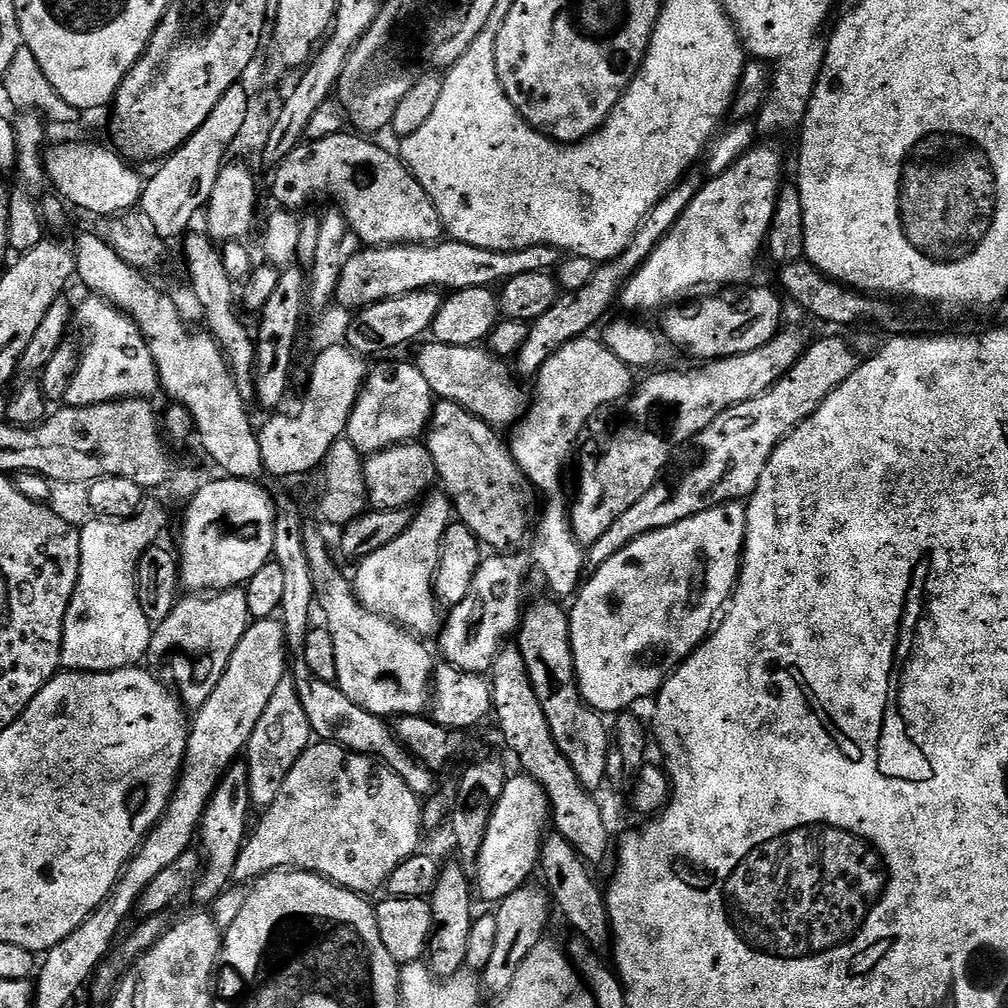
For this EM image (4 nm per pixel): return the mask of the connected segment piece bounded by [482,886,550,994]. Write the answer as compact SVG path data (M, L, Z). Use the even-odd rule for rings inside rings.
M525 886L514 890L506 899L499 901L498 910L495 909L494 915L498 922L498 934L494 941L494 951L490 957L490 962L482 970L482 988L485 993L502 994L510 985L514 974L518 974L518 966L530 954L538 942L545 939L548 928L548 904L550 908L550 896L543 887L532 888Z

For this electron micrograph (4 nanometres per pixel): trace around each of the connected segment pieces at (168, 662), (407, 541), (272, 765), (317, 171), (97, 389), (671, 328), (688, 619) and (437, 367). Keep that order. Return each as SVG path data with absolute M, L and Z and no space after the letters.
M243 587L226 588L215 594L188 594L185 600L177 599L174 610L170 610L170 614L162 623L155 625L147 659L156 663L155 671L171 685L179 696L181 705L188 710L198 710L204 705L206 698L214 694L214 686L218 686L218 678L226 674L226 662L230 662L230 654L234 654L234 646L242 642L242 634L246 634L251 620L250 606L246 602L246 591Z
M440 490L429 491L423 504L424 509L413 515L410 527L402 534L398 534L398 538L394 538L394 542L382 546L382 550L374 550L355 565L354 587L360 605L366 610L379 612L380 615L396 621L400 627L407 628L417 637L429 638L428 636L435 637L442 627L442 612L440 616L439 610L441 611L441 609L438 607L434 581L436 571L440 569L440 549L444 543L444 531L449 524L453 523L454 509L451 500Z
M285 674L275 687L274 695L263 711L258 726L254 728L254 734L251 735L246 749L248 785L253 807L263 810L273 804L290 770L311 745L313 736L312 728L296 692L296 684L290 674Z
M341 132L334 135L328 135L322 139L311 141L306 147L302 146L297 149L296 154L288 157L279 165L275 172L273 173L274 182L272 184L272 192L279 204L279 207L282 207L286 210L298 210L300 206L308 203L312 196L318 195L320 192L328 192L330 194L336 194L340 204L340 210L344 213L346 217L349 229L354 236L358 236L363 242L363 245L367 247L388 247L389 244L429 244L437 243L444 232L443 224L440 221L440 213L433 204L433 200L429 198L429 195L426 194L426 190L421 183L418 182L416 178L413 177L413 174L405 165L403 161L393 152L388 152L382 150L381 147L375 144L375 141L371 139L362 137L361 135L352 133L352 132Z
M104 306L104 309L92 320L92 341L88 349L79 357L76 373L69 382L67 403L74 408L105 404L111 400L126 400L129 398L152 398L158 392L160 383L156 372L154 358L151 357L151 346L140 332L140 327L119 308Z
M745 287L737 296L723 300L716 296L701 304L688 304L685 308L672 306L663 313L664 332L662 336L669 345L677 344L692 356L701 356L701 361L719 360L725 356L746 354L758 350L776 337L782 328L782 300L768 288Z
M733 502L694 514L694 518L686 518L674 526L648 532L631 540L602 567L595 569L592 577L587 577L575 597L572 612L570 608L570 627L576 684L581 698L596 712L619 714L647 696L648 699L655 697L675 672L676 665L707 640L717 623L718 613L736 590L740 557L744 554L745 511L743 503Z
M430 340L419 350L414 363L437 399L455 401L492 427L503 428L502 426L508 423L511 425L529 403L529 393L527 396L516 385L518 380L513 369L509 365L507 368L503 359L481 347L456 347Z

